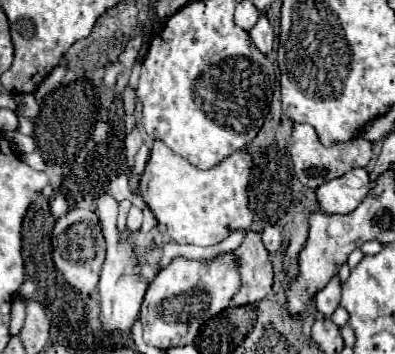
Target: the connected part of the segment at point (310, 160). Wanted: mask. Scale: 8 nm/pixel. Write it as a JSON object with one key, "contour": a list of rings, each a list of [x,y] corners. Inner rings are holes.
{"contour":[[[294,124],[290,156],[292,156],[294,172],[296,172],[298,180],[308,188],[320,188],[322,184],[326,184],[334,178],[340,178],[354,168],[366,168],[368,162],[372,160],[372,144],[364,138],[354,138],[354,140],[348,140],[348,142],[334,142],[330,146],[324,146],[316,138],[316,132],[312,130],[312,126]]]}

